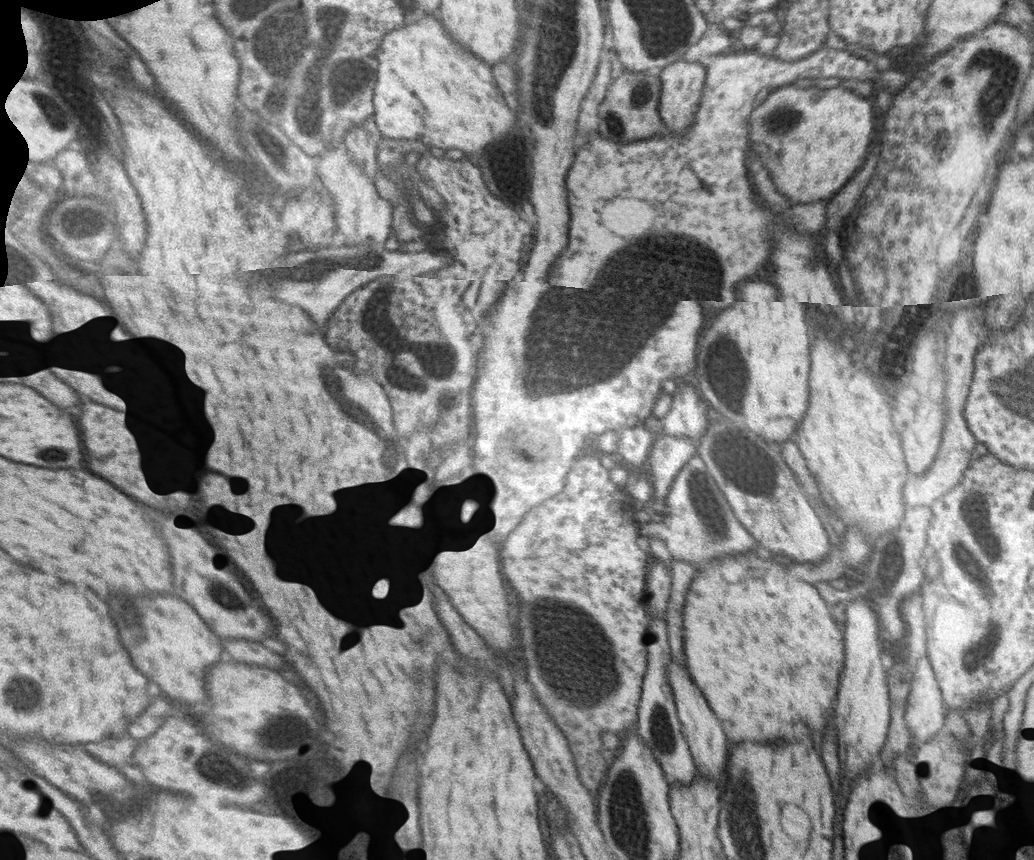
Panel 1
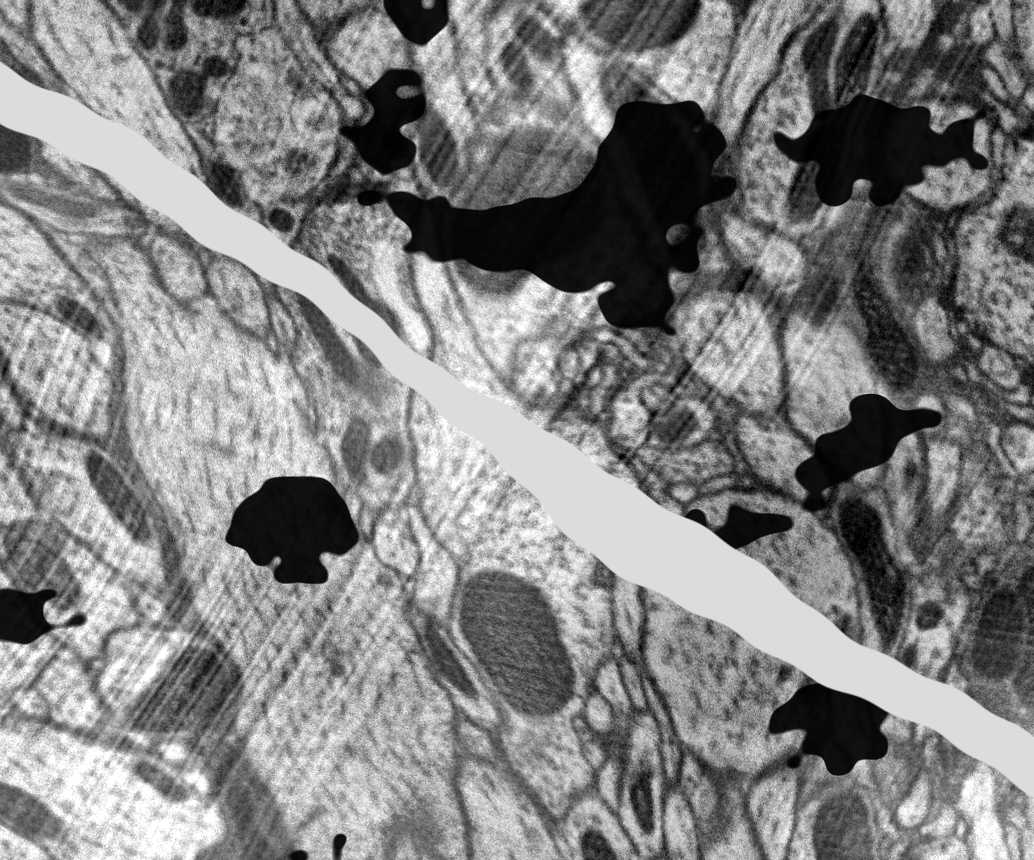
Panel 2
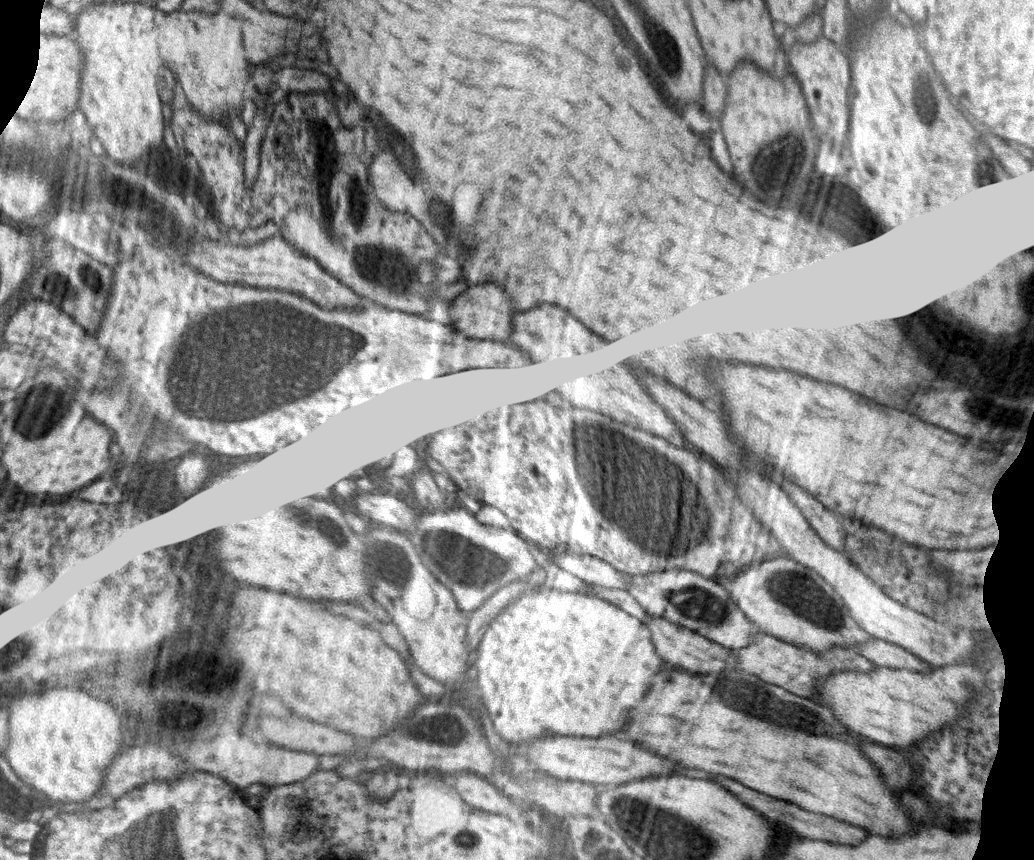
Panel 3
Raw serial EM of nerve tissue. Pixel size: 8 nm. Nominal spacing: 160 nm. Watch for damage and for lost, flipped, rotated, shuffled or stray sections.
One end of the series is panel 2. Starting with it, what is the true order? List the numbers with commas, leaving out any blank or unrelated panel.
2, 3, 1

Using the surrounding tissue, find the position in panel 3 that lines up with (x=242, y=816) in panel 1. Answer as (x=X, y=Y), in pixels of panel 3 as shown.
(x=866, y=170)

